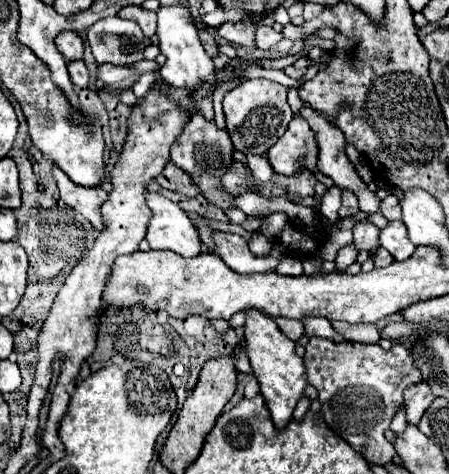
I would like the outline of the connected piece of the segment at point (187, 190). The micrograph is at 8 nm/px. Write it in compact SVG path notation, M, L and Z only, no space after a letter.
M173 162L167 164L165 172L157 178L157 182L159 182L163 188L173 190L173 192L179 192L179 194L189 196L189 198L193 198L193 196L199 194L199 190L197 190L195 186L191 186L189 176L187 176L181 168L177 168Z

